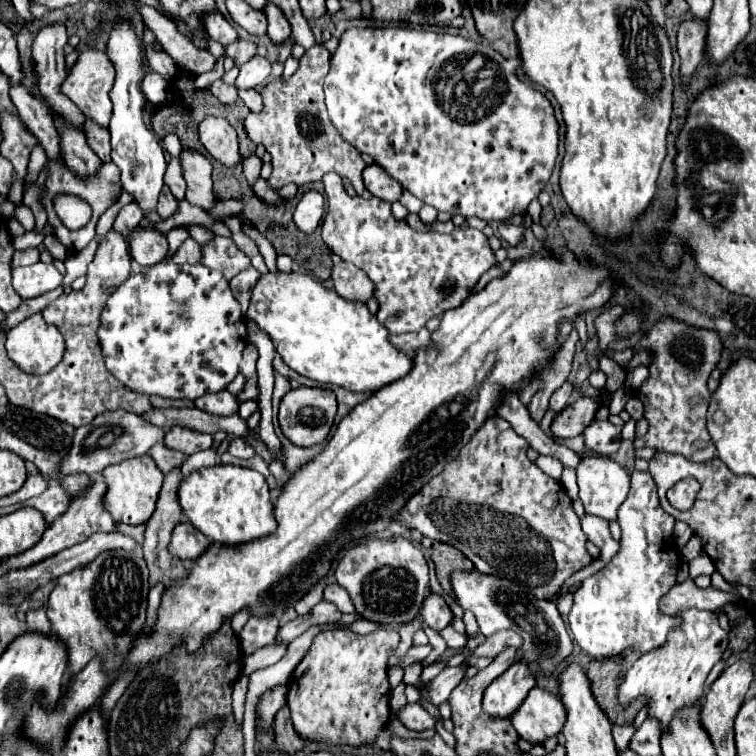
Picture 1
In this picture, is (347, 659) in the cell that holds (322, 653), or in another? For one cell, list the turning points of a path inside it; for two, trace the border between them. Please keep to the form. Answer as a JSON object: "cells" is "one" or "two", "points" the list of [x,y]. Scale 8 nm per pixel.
{"cells":"one","points":[[334,658]]}

